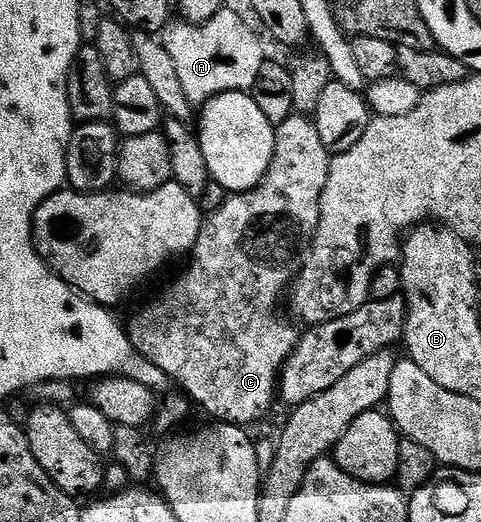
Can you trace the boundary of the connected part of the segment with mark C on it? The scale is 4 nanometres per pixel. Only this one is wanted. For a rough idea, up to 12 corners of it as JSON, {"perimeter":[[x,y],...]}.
{"perimeter":[[275,127],[269,172],[204,221],[183,275],[126,323],[215,422],[277,398],[275,309],[332,153]]}

